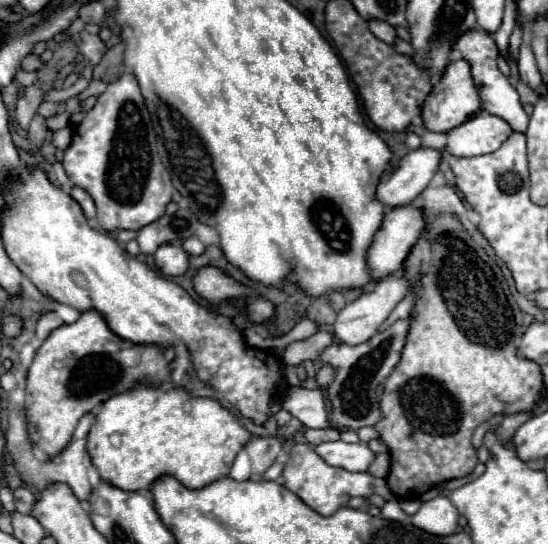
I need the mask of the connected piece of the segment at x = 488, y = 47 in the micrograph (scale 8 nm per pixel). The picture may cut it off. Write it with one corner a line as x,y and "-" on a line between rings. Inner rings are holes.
471,29
471,31
465,31
463,35
457,35
451,41
451,49
459,51
461,57
471,65
471,75
473,75
473,81
475,81
475,85
479,89
483,111
487,111
491,115
497,115
497,117
503,117
513,127
513,131
527,133
529,117
525,115
525,111
521,107
519,93
509,85
507,77
503,73
499,73
499,67
497,67
499,51
497,51
497,45
495,45
493,37
487,31
475,31
475,29

